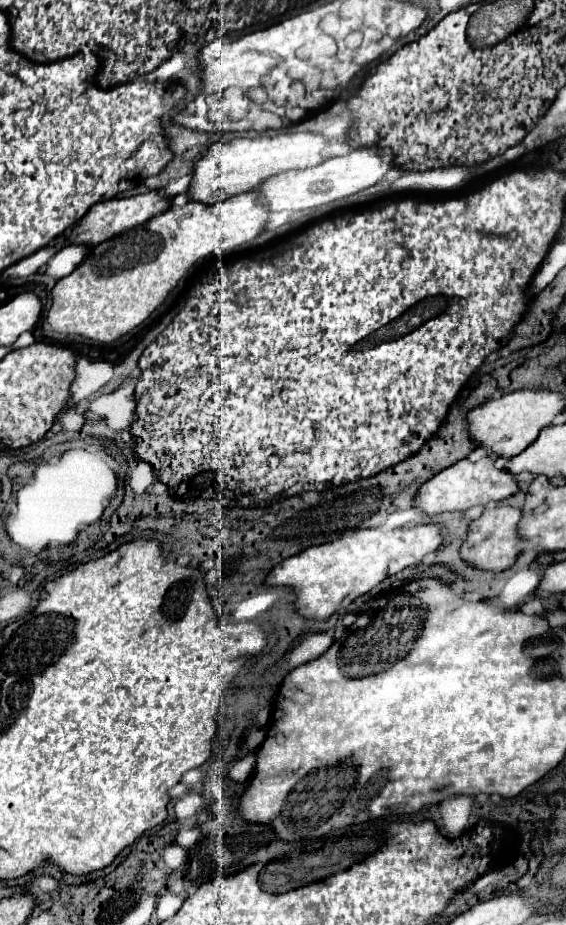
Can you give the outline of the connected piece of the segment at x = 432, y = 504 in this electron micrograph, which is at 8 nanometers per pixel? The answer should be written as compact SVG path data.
M483 455L479 461L471 463L467 459L461 459L459 463L451 465L449 469L443 469L425 485L421 485L419 493L413 499L413 507L421 509L427 517L435 517L441 513L453 513L453 511L467 511L471 507L487 505L487 503L497 503L501 499L511 497L513 493L519 491L519 485L511 473L505 469L495 469L493 467L495 457Z

